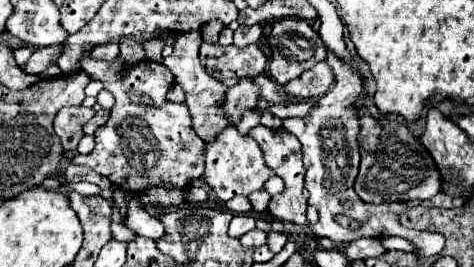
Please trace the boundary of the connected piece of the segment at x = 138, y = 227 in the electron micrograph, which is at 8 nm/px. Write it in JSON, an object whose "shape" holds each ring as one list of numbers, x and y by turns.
{"shape":[[129,197,127,199,127,217,125,217,125,225,135,231,141,237,149,237,149,239,159,239,163,235,163,225,159,219,151,217,141,203,137,203,139,199]]}

